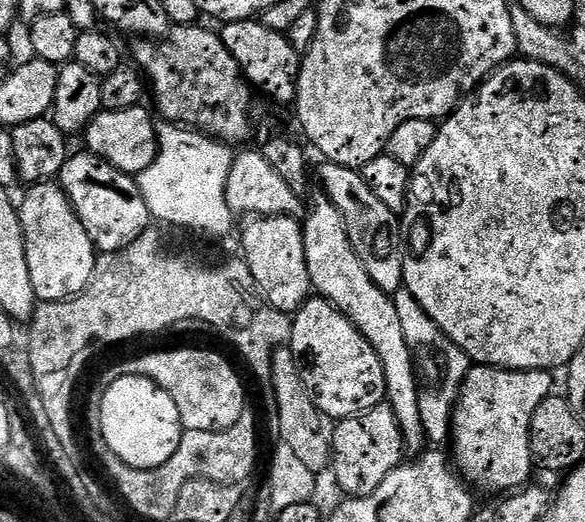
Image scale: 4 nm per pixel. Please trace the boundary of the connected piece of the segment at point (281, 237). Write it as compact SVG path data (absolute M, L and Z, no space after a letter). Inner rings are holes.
M266 216L252 217L247 220L244 232L240 235L240 243L244 246L242 252L246 260L250 273L256 282L256 288L264 296L264 300L274 309L285 313L295 313L300 310L300 306L310 298L314 288L310 281L310 269L306 265L306 249L304 248L304 229L301 220L291 219L286 216Z

